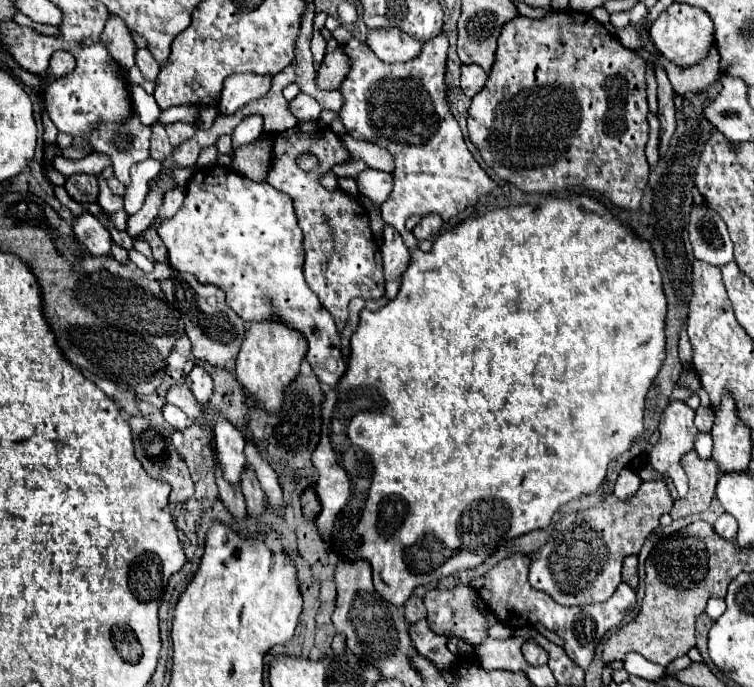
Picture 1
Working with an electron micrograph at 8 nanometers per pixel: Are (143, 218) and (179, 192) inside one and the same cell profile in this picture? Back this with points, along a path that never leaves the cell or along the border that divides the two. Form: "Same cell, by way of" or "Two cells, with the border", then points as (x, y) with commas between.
Two cells, with the border (153, 225), (153, 220), (157, 217), (158, 209), (161, 207), (163, 196), (166, 194), (166, 192), (172, 190), (173, 188)

